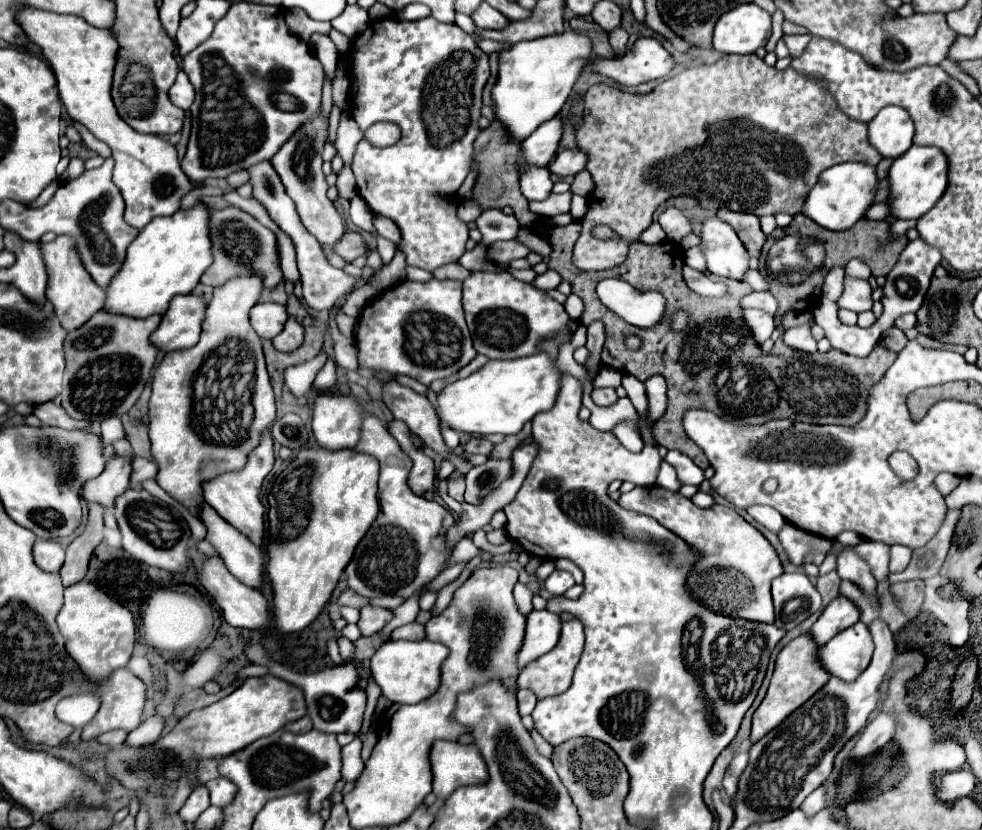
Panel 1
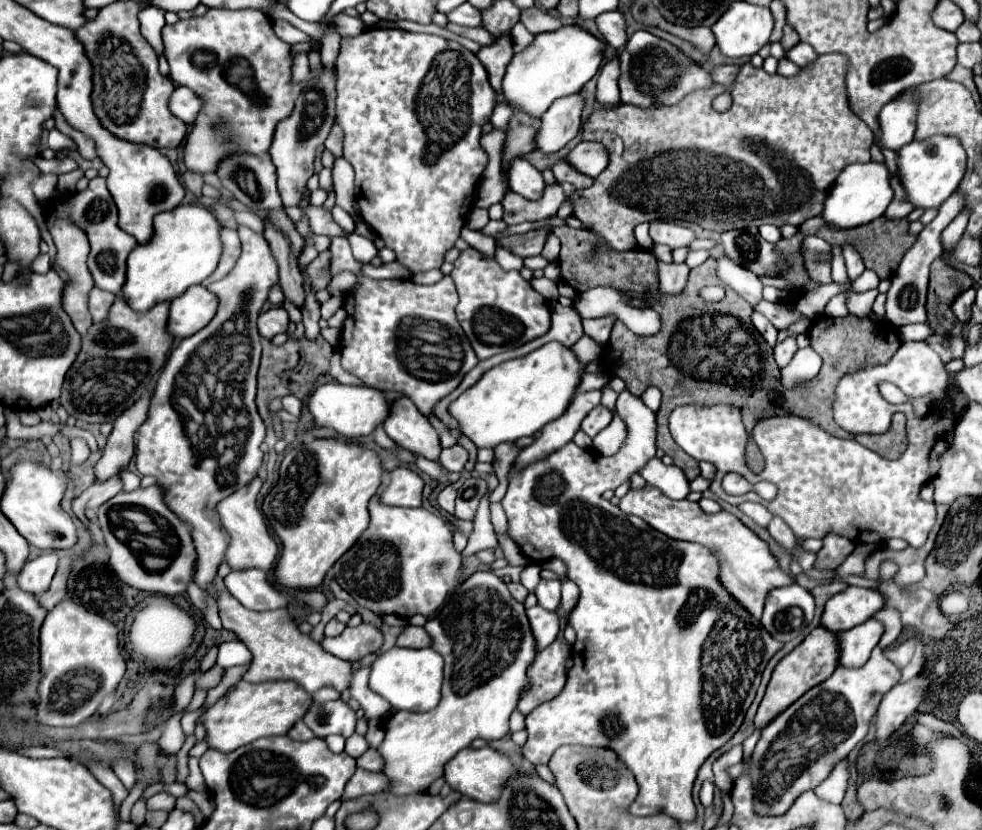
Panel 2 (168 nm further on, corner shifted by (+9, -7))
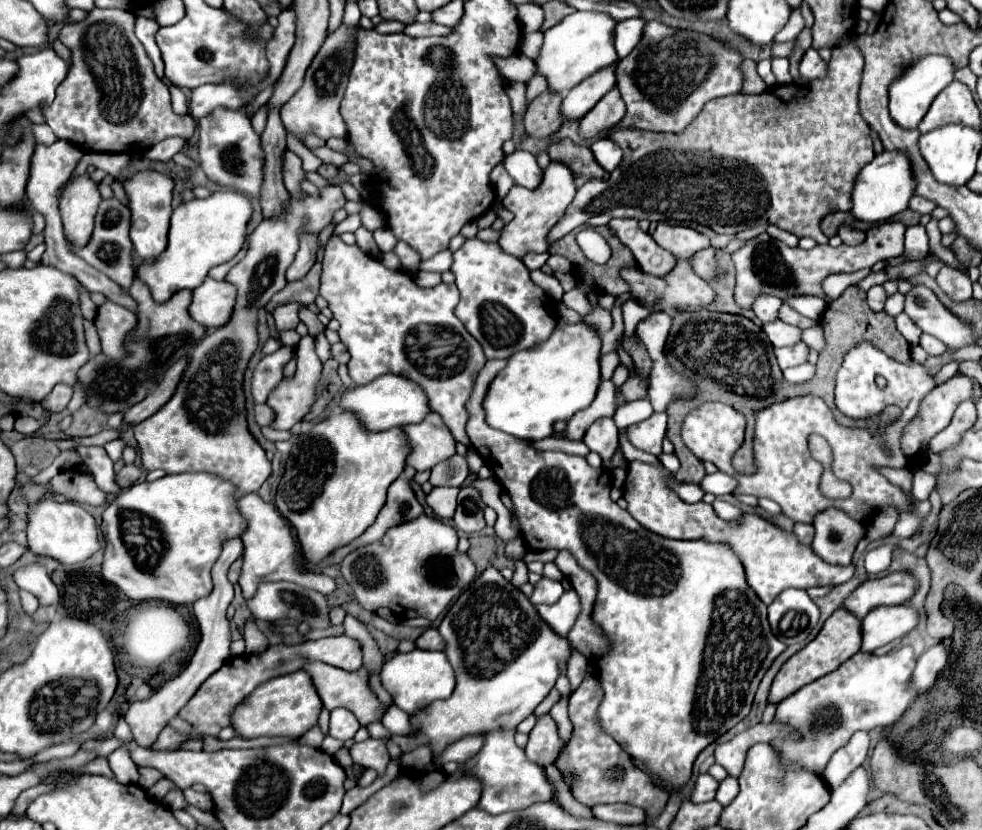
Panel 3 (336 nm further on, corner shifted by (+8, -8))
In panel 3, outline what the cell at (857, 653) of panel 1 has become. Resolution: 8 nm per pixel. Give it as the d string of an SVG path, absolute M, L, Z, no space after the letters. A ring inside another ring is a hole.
M912 604L878 606L862 620L862 652L904 638L920 624L920 612Z

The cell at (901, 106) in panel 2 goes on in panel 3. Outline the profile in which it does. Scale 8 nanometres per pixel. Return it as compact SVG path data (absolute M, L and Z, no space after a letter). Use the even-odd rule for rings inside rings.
M932 54L932 56L924 56L924 58L918 58L914 62L910 62L902 74L890 84L890 90L888 90L888 96L890 96L890 116L896 124L900 124L902 128L918 128L918 122L924 118L924 114L928 112L932 100L954 80L954 62L946 56L938 56L938 54Z

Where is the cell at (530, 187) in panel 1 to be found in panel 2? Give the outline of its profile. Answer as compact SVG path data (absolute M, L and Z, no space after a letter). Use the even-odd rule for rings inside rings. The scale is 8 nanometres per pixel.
M515 159L515 163L509 167L509 189L531 201L541 199L545 189L541 171L535 169L527 159Z

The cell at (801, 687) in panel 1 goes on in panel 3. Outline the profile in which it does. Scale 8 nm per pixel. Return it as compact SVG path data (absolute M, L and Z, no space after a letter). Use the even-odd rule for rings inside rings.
M838 608L822 626L820 634L808 644L804 646L800 652L796 652L776 674L772 688L770 688L770 698L768 702L780 702L786 696L790 696L792 692L796 692L798 688L818 680L824 674L830 674L832 670L836 670L842 662L846 662L848 658L852 658L854 654L860 652L860 644L862 644L862 620L858 620L856 614L852 614L846 608Z

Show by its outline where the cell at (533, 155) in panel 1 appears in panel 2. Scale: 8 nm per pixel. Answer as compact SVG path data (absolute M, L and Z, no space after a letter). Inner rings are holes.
M579 95L557 99L541 117L535 133L535 149L545 155L563 149L581 127L581 109L583 99Z

